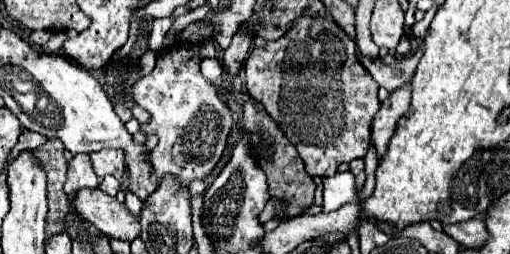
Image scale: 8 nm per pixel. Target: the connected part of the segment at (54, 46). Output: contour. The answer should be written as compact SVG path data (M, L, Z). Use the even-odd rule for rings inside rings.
M58 31L58 33L52 33L50 40L42 46L44 51L48 53L54 53L62 48L64 41L68 38L65 31Z

